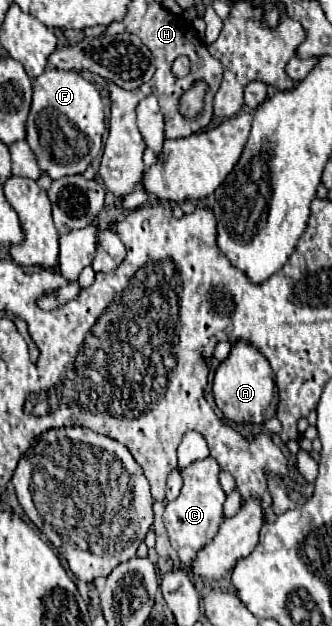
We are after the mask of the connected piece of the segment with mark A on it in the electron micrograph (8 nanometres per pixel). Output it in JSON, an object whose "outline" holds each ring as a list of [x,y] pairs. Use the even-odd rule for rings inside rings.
{"outline":[[[246,342],[232,344],[230,356],[218,366],[214,374],[212,390],[214,390],[216,406],[224,412],[228,420],[236,424],[244,424],[244,422],[262,424],[268,418],[276,416],[278,390],[274,384],[274,374],[268,360],[252,344]]]}

